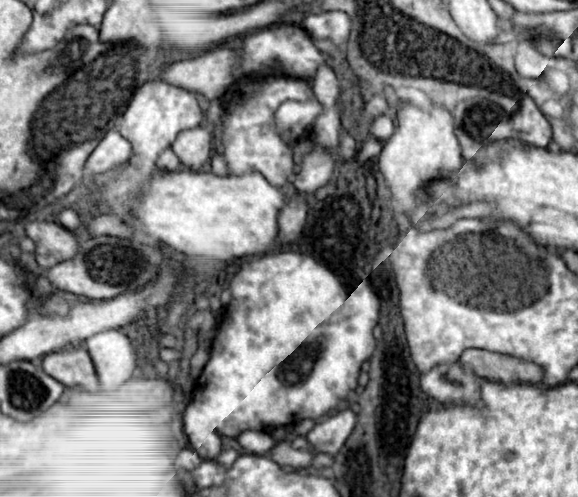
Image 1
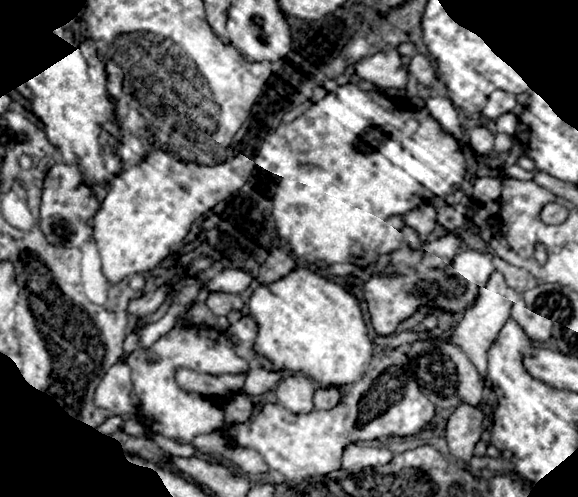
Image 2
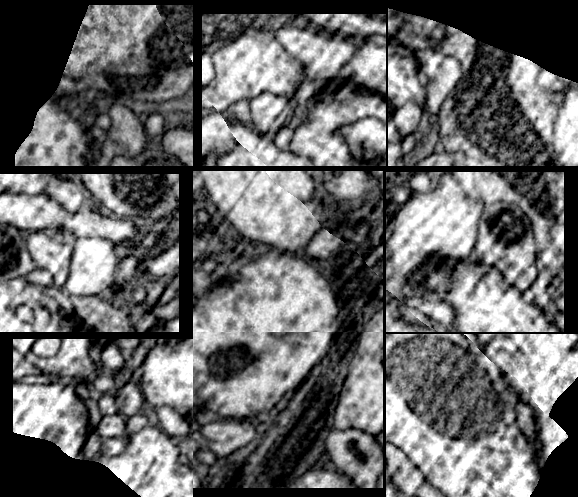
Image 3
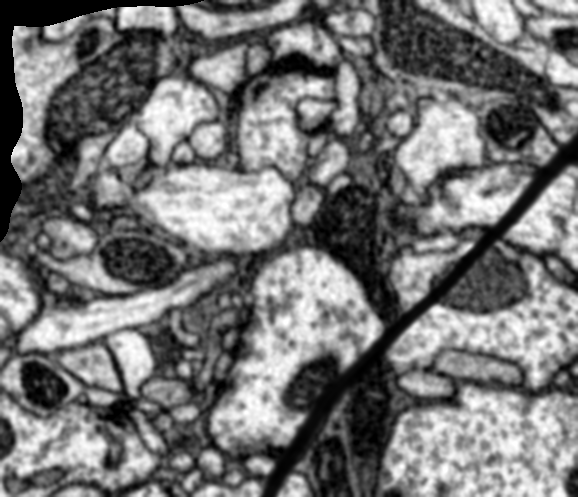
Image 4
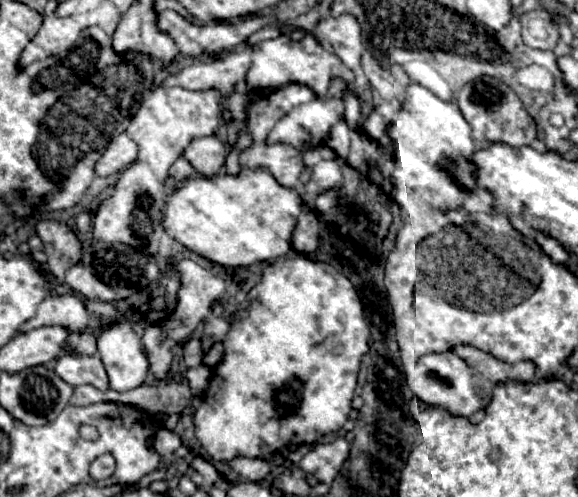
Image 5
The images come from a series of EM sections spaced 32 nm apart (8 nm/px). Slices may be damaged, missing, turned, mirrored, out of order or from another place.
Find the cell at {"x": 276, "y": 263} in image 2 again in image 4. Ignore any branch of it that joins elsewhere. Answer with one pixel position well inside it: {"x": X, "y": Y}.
{"x": 306, "y": 209}

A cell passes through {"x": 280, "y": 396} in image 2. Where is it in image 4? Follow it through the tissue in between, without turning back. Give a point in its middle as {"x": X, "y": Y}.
{"x": 209, "y": 140}

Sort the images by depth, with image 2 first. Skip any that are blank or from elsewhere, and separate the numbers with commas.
2, 5, 3, 1, 4

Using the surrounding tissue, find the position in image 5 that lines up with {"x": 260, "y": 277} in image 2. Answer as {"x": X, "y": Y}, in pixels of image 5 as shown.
{"x": 311, "y": 220}

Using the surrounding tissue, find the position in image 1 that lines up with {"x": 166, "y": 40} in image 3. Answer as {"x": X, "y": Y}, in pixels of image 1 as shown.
{"x": 38, "y": 141}

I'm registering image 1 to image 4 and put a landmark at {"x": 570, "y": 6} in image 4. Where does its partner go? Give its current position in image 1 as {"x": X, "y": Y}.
{"x": 541, "y": 1}

